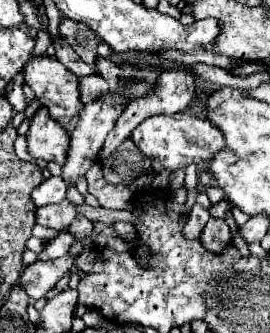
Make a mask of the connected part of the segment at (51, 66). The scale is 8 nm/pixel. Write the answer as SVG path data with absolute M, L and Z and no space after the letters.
M32 57L24 65L24 83L36 93L38 101L48 107L50 115L66 125L74 113L82 109L78 93L78 77L56 61L56 57Z

